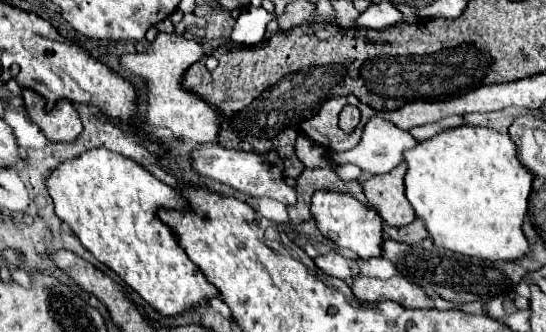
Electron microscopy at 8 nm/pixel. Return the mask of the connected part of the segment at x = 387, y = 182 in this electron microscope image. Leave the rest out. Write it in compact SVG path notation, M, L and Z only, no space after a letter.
M405 162L395 166L387 174L375 174L361 182L365 196L371 206L379 212L379 216L389 226L407 226L415 220L415 210L405 198L403 190L403 176L405 176Z

